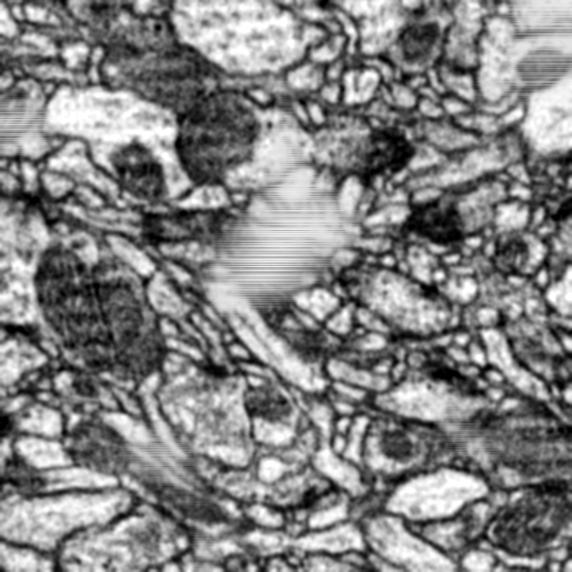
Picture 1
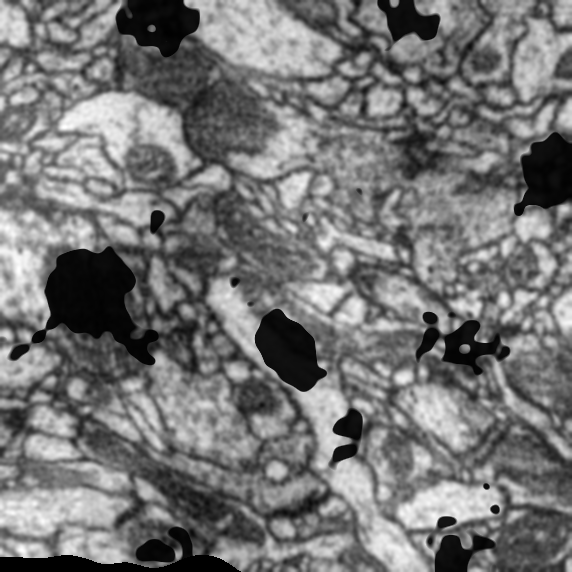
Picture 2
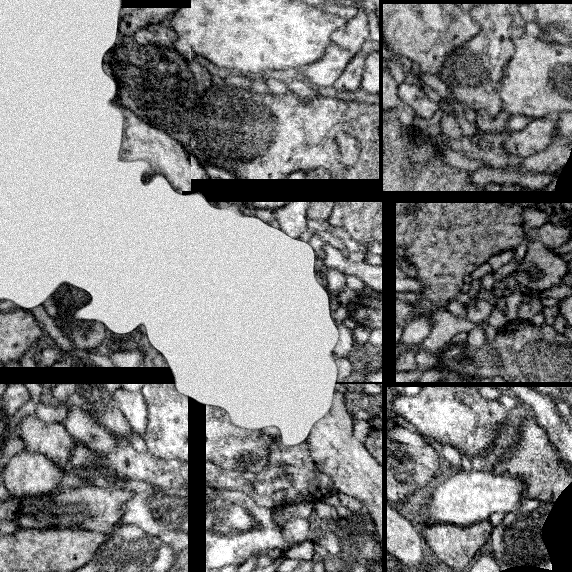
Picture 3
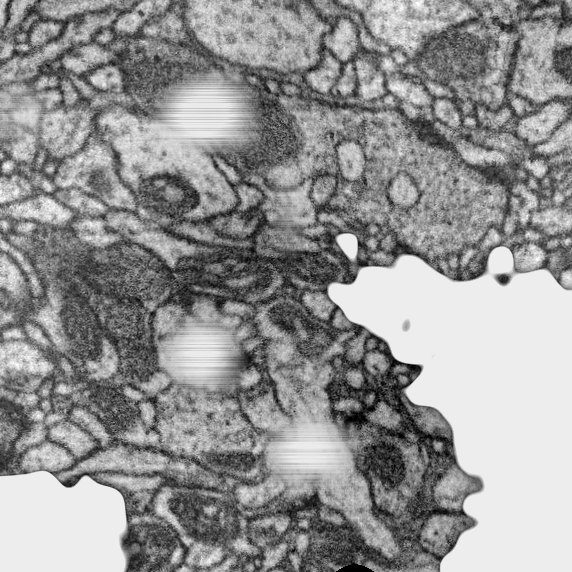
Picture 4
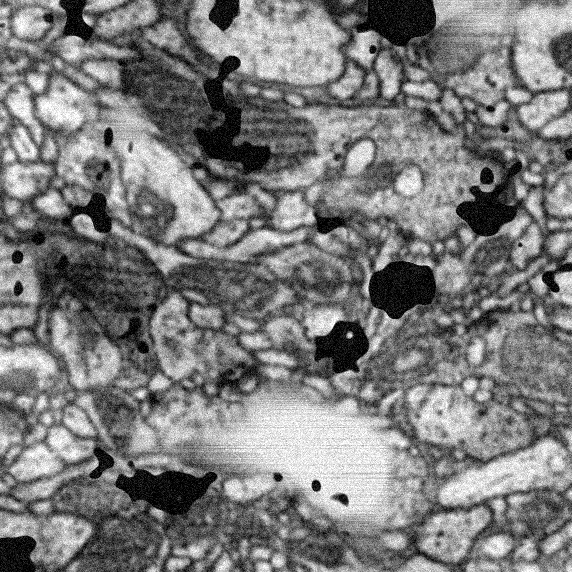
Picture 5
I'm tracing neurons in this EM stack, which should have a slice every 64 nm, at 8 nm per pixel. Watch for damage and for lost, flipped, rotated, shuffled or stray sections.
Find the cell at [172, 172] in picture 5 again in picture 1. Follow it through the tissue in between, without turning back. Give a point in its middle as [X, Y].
[135, 140]

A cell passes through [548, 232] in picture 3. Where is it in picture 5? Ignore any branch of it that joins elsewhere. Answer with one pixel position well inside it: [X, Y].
[571, 195]

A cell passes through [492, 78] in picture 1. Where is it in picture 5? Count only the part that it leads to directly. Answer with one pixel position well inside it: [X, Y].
[570, 44]

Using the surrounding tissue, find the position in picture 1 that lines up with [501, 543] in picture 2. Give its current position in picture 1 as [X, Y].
[505, 522]

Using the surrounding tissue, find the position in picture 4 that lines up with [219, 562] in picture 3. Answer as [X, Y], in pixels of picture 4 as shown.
[210, 563]

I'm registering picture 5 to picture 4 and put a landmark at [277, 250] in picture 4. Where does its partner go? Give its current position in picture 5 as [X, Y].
[266, 260]

